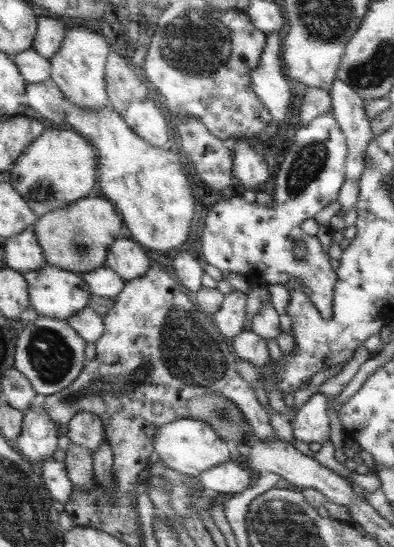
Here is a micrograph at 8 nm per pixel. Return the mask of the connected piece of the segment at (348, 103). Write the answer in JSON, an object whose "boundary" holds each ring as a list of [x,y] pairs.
{"boundary":[[[336,78],[330,93],[333,96],[333,112],[335,112],[338,124],[341,125],[342,130],[345,132],[349,145],[349,155],[346,161],[346,182],[338,198],[342,210],[344,210],[344,208],[352,208],[358,204],[361,191],[361,176],[366,167],[365,158],[367,156],[367,150],[370,141],[375,137],[373,133],[374,125],[372,124],[373,119],[368,118],[368,114],[366,114],[366,110],[364,110],[364,98],[352,90],[352,88],[340,80],[340,78]]]}

